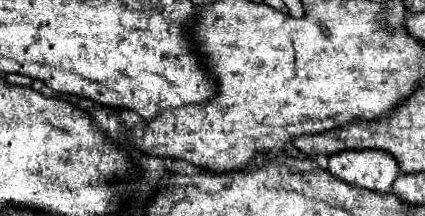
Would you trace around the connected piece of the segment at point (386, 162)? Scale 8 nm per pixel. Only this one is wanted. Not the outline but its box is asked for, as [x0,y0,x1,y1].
[329,149,399,193]

